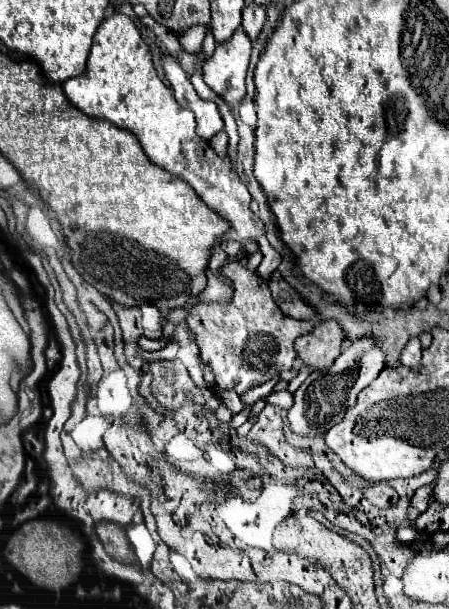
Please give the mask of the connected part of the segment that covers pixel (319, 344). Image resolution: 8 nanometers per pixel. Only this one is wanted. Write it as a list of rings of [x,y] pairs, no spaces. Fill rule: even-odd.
[[[321,321],[309,335],[303,335],[295,341],[297,359],[311,371],[323,371],[333,365],[341,353],[345,335],[339,321]]]

